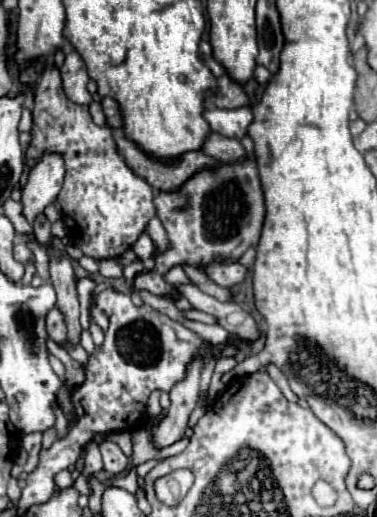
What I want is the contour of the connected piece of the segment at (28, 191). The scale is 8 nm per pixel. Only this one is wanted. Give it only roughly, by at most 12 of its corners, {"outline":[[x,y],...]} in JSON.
{"outline":[[44,154],[22,190],[30,224],[60,194],[64,160]]}

